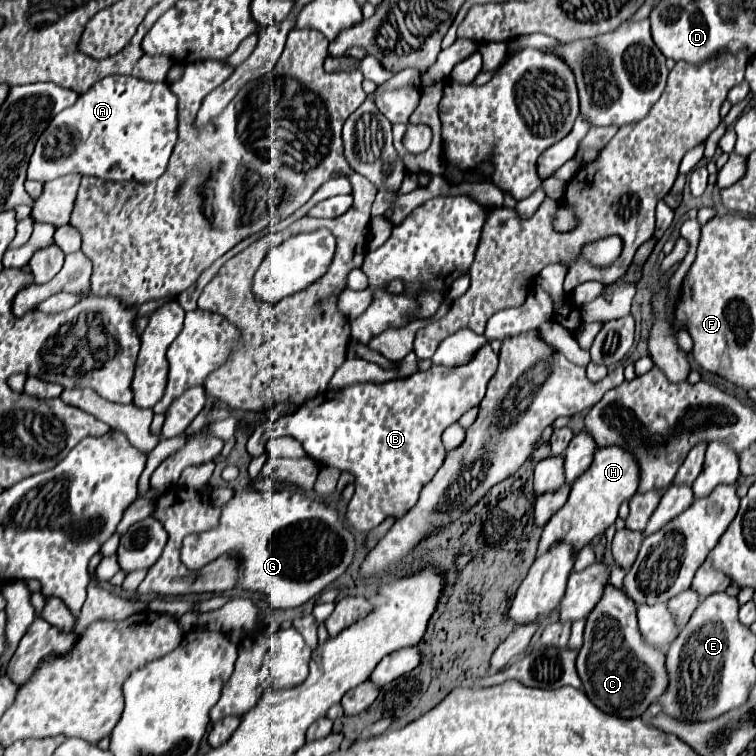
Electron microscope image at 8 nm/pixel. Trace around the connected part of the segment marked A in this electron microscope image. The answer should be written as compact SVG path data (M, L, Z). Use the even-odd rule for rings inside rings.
M109 75L79 95L75 105L53 117L35 145L27 179L43 183L67 173L81 173L105 181L149 183L163 175L175 141L177 97L169 85Z

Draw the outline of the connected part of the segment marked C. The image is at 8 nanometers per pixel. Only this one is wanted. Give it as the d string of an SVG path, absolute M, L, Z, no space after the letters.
M607 583L601 601L585 623L583 647L577 657L583 691L601 711L619 717L641 717L647 705L665 691L665 653L641 639L635 609L635 603L621 589Z

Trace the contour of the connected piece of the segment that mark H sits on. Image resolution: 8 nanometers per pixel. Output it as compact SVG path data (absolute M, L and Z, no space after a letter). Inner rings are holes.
M617 445L597 449L591 467L571 485L567 503L545 525L541 541L539 541L537 557L547 553L557 543L571 545L573 555L577 555L593 537L603 535L605 529L615 523L621 503L629 501L635 495L637 481L639 481L639 469L631 453L627 453L625 449Z

